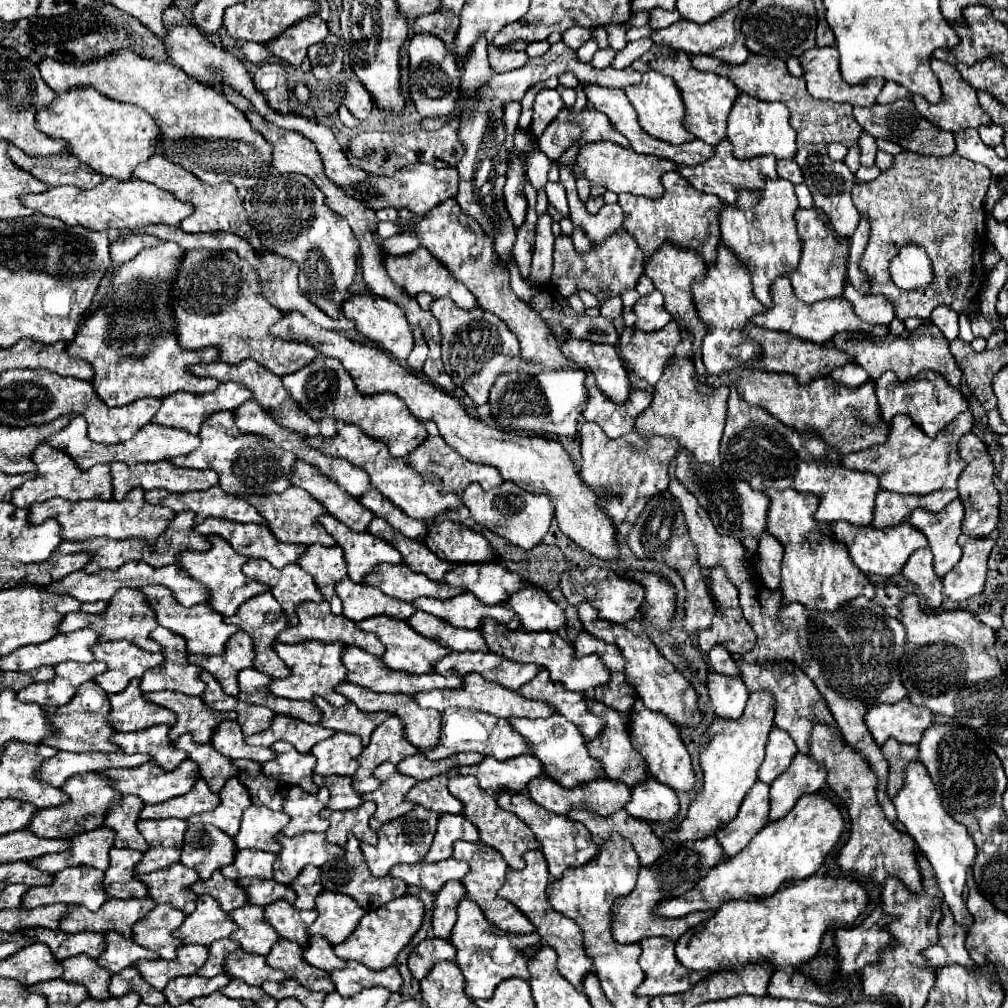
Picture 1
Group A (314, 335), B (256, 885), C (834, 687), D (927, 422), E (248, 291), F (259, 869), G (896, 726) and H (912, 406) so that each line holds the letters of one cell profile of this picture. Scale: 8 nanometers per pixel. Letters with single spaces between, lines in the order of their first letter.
A
B
C
D H
E
F
G

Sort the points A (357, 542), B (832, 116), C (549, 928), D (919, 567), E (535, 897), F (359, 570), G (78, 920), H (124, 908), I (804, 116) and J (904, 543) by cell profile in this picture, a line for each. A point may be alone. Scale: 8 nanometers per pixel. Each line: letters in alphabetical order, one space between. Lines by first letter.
A F
B I
C E
D
G H
J

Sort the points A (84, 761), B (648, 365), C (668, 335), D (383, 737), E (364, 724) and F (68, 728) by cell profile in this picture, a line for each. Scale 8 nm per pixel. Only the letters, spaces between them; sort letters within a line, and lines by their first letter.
A
B C
D
E
F

